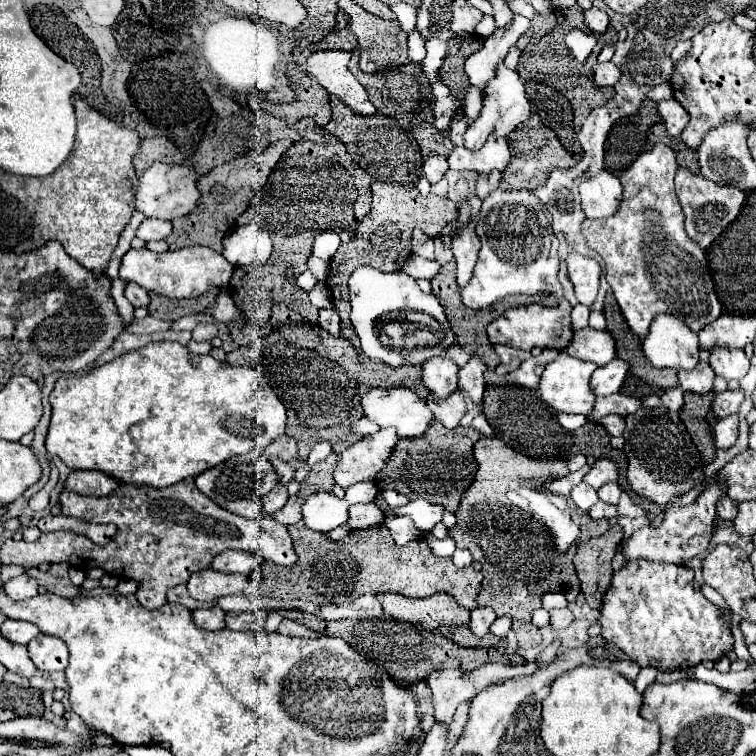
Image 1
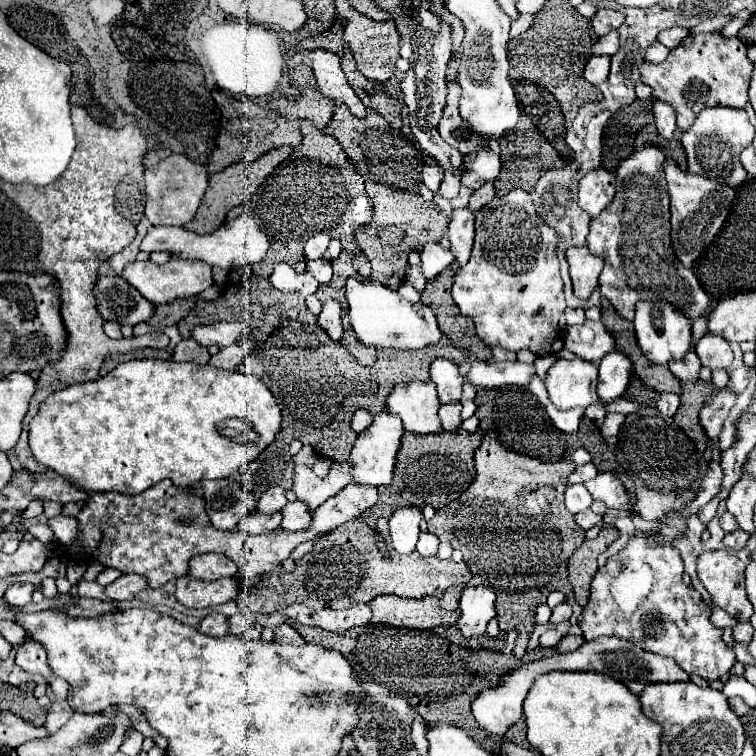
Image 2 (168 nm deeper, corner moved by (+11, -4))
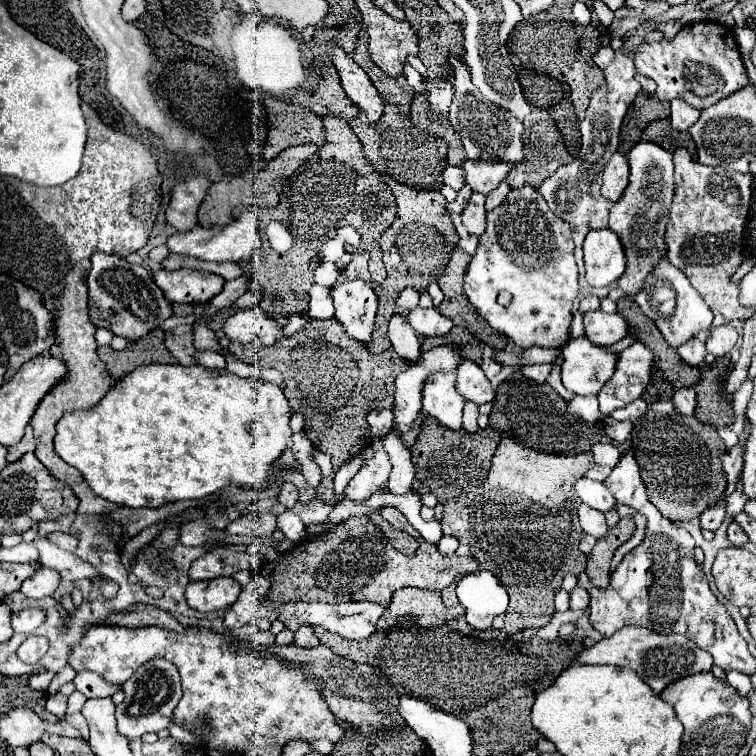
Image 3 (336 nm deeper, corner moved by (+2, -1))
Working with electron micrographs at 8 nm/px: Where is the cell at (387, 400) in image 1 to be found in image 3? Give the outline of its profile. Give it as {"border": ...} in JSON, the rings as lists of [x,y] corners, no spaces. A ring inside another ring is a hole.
{"border":[[[435,372],[425,380],[423,410],[441,420],[451,430],[461,430],[461,412],[465,398],[455,388],[457,376],[453,372]]]}

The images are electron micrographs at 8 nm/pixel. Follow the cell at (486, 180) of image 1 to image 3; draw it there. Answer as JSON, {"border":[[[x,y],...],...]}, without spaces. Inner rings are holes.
{"border":[[[501,182],[499,188],[495,188],[491,194],[487,194],[487,204],[485,204],[485,208],[487,208],[487,210],[493,210],[495,206],[499,206],[499,204],[505,200],[505,196],[509,194],[509,190],[511,190],[511,188],[509,188],[505,182]]]}

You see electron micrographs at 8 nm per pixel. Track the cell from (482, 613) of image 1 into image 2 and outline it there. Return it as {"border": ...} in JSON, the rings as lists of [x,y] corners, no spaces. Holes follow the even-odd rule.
{"border":[[[466,587],[460,597],[460,631],[466,639],[482,635],[488,621],[494,617],[494,591],[480,587]]]}

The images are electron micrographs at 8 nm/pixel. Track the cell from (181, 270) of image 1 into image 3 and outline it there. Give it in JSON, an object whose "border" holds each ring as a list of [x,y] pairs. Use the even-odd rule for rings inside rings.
{"border":[[[181,268],[175,272],[161,270],[153,274],[153,280],[163,290],[169,302],[179,304],[205,304],[213,296],[217,296],[225,284],[225,280],[217,274],[189,268]],[[183,300],[195,300],[195,302],[183,302]]]}

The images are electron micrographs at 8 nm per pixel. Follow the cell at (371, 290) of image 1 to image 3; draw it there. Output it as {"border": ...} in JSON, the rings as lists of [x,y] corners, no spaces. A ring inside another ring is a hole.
{"border":[[[415,308],[407,318],[419,336],[445,336],[455,326],[453,320],[441,316],[435,308]]]}

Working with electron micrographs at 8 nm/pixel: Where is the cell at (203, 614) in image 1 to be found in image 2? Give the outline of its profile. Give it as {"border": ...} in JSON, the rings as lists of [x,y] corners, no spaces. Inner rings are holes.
{"border":[[[210,613],[210,615],[206,615],[206,617],[198,623],[198,627],[196,627],[196,629],[198,629],[202,635],[216,635],[216,637],[226,635],[226,631],[228,631],[226,615]]]}

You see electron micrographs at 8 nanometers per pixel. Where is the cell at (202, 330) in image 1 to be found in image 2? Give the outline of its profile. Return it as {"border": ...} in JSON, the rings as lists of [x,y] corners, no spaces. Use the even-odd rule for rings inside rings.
{"border":[[[222,321],[222,323],[214,323],[214,325],[198,325],[192,331],[192,339],[204,347],[210,347],[210,345],[226,347],[226,345],[232,345],[234,341],[238,341],[246,331],[248,331],[248,327],[244,323]]]}

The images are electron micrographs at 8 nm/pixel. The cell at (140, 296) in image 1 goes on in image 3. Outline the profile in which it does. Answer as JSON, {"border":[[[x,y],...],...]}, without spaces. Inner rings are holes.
{"border":[[[95,252],[91,256],[91,270],[87,274],[89,290],[89,318],[97,328],[107,328],[113,336],[121,336],[129,342],[145,338],[151,330],[159,328],[171,314],[171,302],[163,296],[161,288],[153,282],[151,272],[145,266],[129,264],[117,254]]]}

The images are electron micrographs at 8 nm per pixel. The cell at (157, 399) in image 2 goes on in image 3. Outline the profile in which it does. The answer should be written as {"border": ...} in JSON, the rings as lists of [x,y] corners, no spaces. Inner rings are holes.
{"border":[[[151,364],[151,366],[141,366],[135,368],[129,376],[125,376],[113,390],[105,394],[101,404],[93,408],[93,412],[69,412],[57,422],[57,434],[55,434],[55,450],[57,454],[73,468],[77,468],[91,490],[99,494],[101,498],[119,504],[119,506],[129,506],[129,508],[159,508],[167,502],[177,502],[177,500],[197,500],[205,498],[209,494],[215,494],[227,486],[239,486],[239,488],[261,488],[267,484],[267,472],[271,470],[273,462],[285,452],[289,438],[291,438],[291,428],[289,428],[289,418],[291,418],[291,406],[287,398],[283,396],[283,390],[271,382],[263,380],[251,380],[251,378],[239,378],[231,372],[219,372],[219,370],[209,370],[205,366],[163,366],[163,364]]]}

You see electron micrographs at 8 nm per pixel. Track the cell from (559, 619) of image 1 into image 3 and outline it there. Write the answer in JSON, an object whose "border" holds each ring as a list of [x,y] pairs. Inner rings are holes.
{"border":[[[575,586],[571,590],[571,608],[573,610],[585,610],[587,606],[589,606],[589,594],[587,594],[587,590]]]}

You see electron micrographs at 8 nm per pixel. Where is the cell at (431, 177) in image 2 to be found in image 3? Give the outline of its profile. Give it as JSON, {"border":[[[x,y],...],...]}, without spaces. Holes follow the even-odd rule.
{"border":[[[447,166],[445,172],[443,172],[443,182],[459,192],[465,186],[465,172],[463,172],[463,168]]]}

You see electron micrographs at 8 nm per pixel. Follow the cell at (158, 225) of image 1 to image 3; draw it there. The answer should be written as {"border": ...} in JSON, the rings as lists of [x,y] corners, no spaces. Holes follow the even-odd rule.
{"border":[[[255,212],[243,214],[239,220],[223,226],[223,228],[197,228],[193,232],[181,232],[175,234],[167,240],[167,246],[173,254],[183,254],[183,256],[195,256],[199,260],[209,260],[209,262],[241,262],[249,260],[259,248],[263,248],[263,232],[261,232],[261,222]]]}

